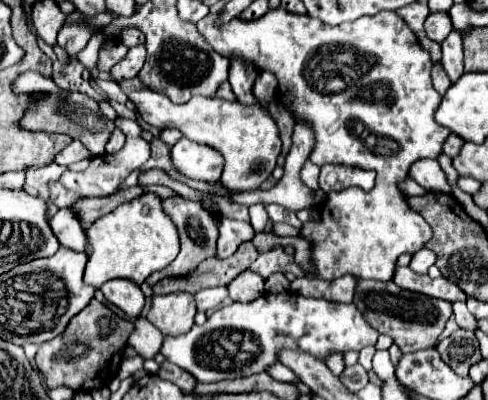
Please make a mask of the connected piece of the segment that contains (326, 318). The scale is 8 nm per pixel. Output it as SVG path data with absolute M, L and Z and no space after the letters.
M289 290L279 294L261 294L253 302L233 302L215 310L203 326L193 324L187 334L167 336L161 354L191 372L197 382L219 382L225 378L243 378L265 372L277 364L281 350L303 350L315 358L327 360L327 354L349 350L359 352L377 342L379 332L365 322L355 304L327 302L321 298L303 298Z

